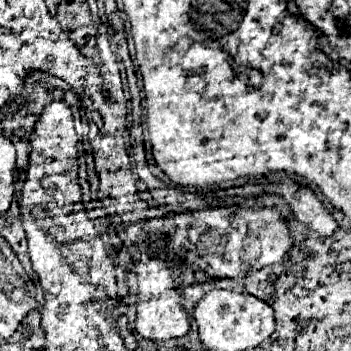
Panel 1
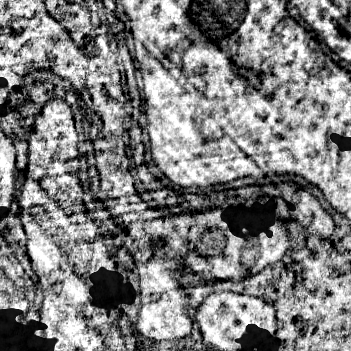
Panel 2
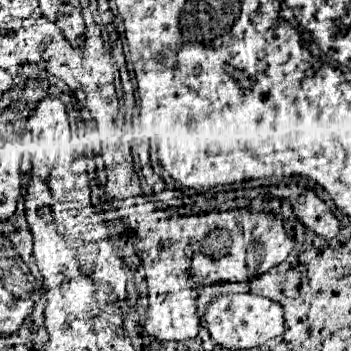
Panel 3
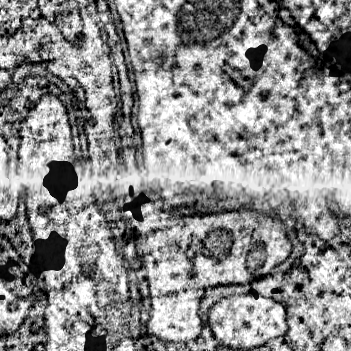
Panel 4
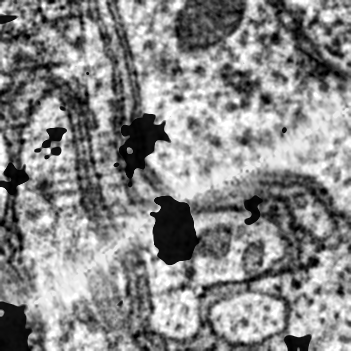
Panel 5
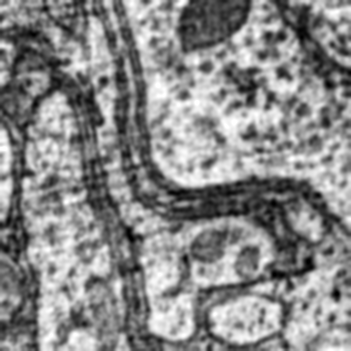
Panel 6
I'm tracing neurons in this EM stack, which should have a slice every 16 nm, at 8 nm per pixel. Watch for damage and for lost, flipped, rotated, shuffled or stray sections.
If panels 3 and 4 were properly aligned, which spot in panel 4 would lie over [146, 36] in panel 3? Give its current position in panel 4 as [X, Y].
[145, 36]

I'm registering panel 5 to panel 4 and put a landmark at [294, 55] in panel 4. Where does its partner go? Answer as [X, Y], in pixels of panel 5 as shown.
[296, 58]

